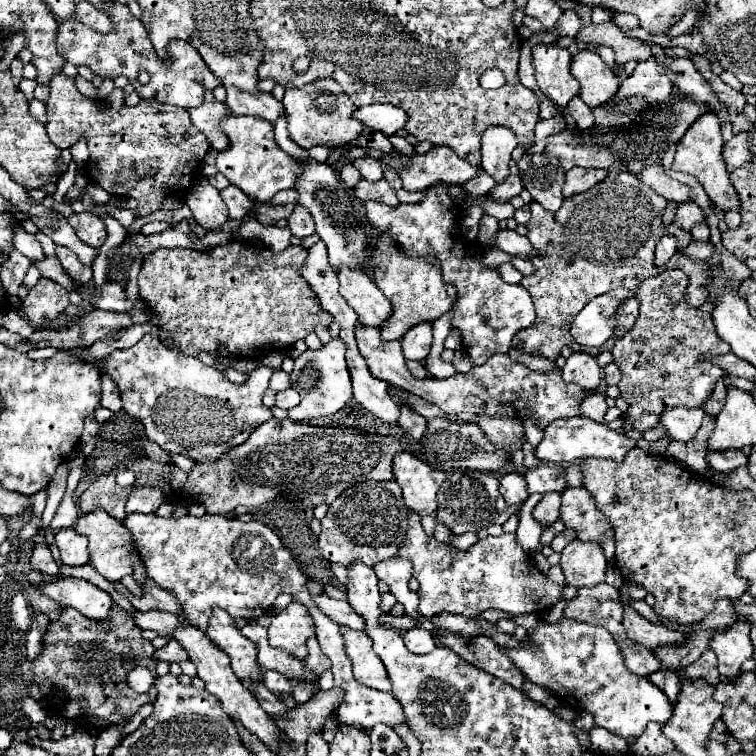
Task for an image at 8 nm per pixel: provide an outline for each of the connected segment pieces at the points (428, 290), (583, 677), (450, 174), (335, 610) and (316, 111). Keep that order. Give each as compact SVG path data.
M383 234L379 238L381 254L371 258L371 270L375 284L383 290L387 298L391 298L391 316L387 324L383 324L381 336L383 340L401 340L403 334L421 322L433 322L443 316L455 304L455 286L443 284L439 264L431 264L425 258L407 258L397 248L391 248L391 240Z
M563 618L557 624L539 622L539 626L527 636L531 636L531 640L539 644L539 648L503 648L511 656L511 660L515 660L515 668L519 668L529 682L555 692L573 710L591 712L595 718L595 726L605 728L623 738L639 738L649 722L665 724L673 716L673 704L669 704L667 696L651 680L629 672L619 646L605 628Z
M433 146L425 154L409 156L409 160L411 164L405 164L393 152L381 156L381 164L391 166L403 180L403 188L409 192L425 190L435 182L465 184L467 180L475 178L479 170L477 166L471 166L467 160L455 156L455 152L451 152L451 148L445 146Z
M319 594L313 598L315 604L319 606L319 610L323 614L327 614L331 620L335 620L337 624L343 624L343 626L349 626L353 630L365 630L363 628L363 616L359 616L347 600L335 600L335 598L329 598L325 594Z
M319 78L303 88L287 90L283 104L289 122L289 134L305 150L317 144L327 144L331 148L337 148L345 142L351 142L365 130L361 122L351 118L357 106L351 102L351 98L341 90L341 86L333 78Z

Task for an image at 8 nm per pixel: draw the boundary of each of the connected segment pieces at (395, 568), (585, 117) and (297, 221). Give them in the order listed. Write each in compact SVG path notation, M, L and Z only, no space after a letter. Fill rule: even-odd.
M395 556L391 560L383 560L381 564L375 564L375 574L379 580L383 580L391 594L397 598L397 602L401 602L405 606L405 614L419 618L421 614L415 610L419 604L419 596L417 592L411 592L407 582L411 580L411 572L413 572L413 564L407 558Z
M575 96L575 98L567 104L567 112L575 118L575 122L577 122L577 126L579 126L581 130L591 128L591 124L593 124L593 112L591 112L591 108L589 108L579 96Z
M299 204L295 206L291 218L287 220L287 226L289 226L291 234L297 236L297 238L307 238L307 236L311 236L315 232L315 224L311 222L311 214Z

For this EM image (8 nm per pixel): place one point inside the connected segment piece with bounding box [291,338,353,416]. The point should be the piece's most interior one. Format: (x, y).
(324, 369)

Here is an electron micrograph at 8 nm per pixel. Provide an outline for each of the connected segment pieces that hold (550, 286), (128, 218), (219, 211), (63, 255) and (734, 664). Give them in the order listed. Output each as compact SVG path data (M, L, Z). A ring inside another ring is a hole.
M611 170L605 180L587 192L565 198L557 212L547 212L537 202L531 202L529 206L531 220L527 224L527 238L541 254L531 258L537 272L525 276L521 286L527 288L533 298L537 326L517 332L513 346L531 356L555 360L563 346L571 346L575 340L569 334L569 328L575 314L601 292L619 286L639 286L645 278L655 276L661 270L673 269L679 262L672 261L671 257L664 266L655 266L655 244L665 236L661 210L665 210L667 200L629 172Z
M103 202L101 206L105 206L105 210L107 210L107 214L111 214L115 220L119 220L127 230L131 228L131 222L135 220L135 214L131 212L131 210L125 210L125 208L115 208L115 206L111 206L109 202Z
M205 178L191 186L185 200L187 206L191 208L195 222L205 230L219 230L229 220L227 206L223 204L219 190L215 190Z
M57 246L57 248L55 248L55 254L57 254L61 266L67 270L67 274L69 274L73 280L77 280L77 282L81 282L81 284L91 282L93 270L87 268L87 266L75 256L75 252L71 252L71 250L65 248L65 246Z
M737 620L723 632L715 632L709 648L719 658L719 674L727 678L735 678L741 672L741 664L751 658L753 644L749 638L751 624L745 620Z

